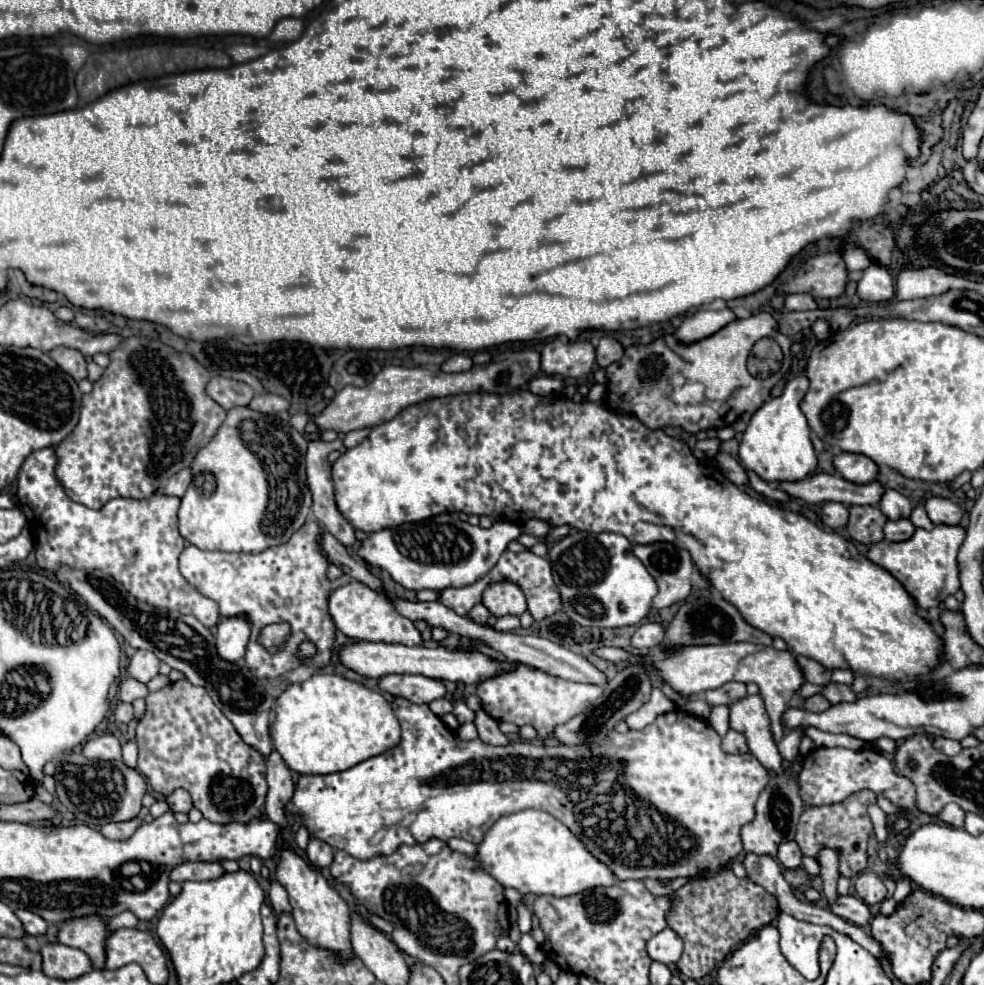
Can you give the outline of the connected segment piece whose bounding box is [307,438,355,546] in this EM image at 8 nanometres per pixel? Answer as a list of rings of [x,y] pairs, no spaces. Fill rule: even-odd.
[[[337,438],[333,442],[325,440],[309,440],[307,442],[307,484],[313,494],[313,514],[319,524],[331,532],[343,546],[355,544],[353,526],[339,514],[335,498],[333,498],[333,480],[331,480],[331,464],[327,456],[331,450],[339,450],[343,442]]]

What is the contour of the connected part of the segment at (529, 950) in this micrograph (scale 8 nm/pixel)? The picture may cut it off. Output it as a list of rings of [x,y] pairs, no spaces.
[[[523,934],[523,936],[521,936],[519,948],[521,948],[521,952],[523,952],[535,966],[545,966],[547,960],[549,960],[549,958],[545,956],[545,952],[541,950],[541,946],[539,946],[529,934]]]

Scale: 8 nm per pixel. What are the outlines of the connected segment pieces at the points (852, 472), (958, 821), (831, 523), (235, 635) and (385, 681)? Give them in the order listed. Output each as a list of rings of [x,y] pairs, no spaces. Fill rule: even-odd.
[[[843,452],[839,454],[835,460],[833,460],[837,472],[849,480],[849,482],[855,482],[855,484],[869,484],[875,480],[879,468],[877,464],[863,456],[863,454],[849,454],[849,452]]]
[[[947,804],[943,808],[943,812],[939,814],[939,820],[945,822],[945,824],[949,824],[949,826],[961,828],[963,826],[963,820],[965,820],[965,812],[957,804]]]
[[[829,502],[829,504],[823,504],[821,508],[823,524],[827,524],[833,530],[843,528],[847,524],[847,518],[849,518],[849,508],[841,502]]]
[[[225,618],[217,624],[217,636],[215,646],[217,654],[225,662],[237,662],[245,656],[245,644],[249,640],[251,628],[245,618]]]
[[[387,674],[379,678],[379,688],[391,696],[401,696],[413,704],[429,704],[445,696],[445,686],[421,674]]]

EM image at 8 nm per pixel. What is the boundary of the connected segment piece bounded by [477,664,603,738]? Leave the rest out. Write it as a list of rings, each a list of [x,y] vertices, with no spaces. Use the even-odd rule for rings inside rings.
[[[515,664],[515,670],[483,680],[477,688],[477,696],[481,698],[485,712],[489,712],[495,720],[513,722],[517,726],[529,724],[537,730],[537,738],[547,738],[555,726],[565,724],[573,716],[581,714],[593,700],[601,696],[601,692],[601,686],[561,680],[525,664]]]

